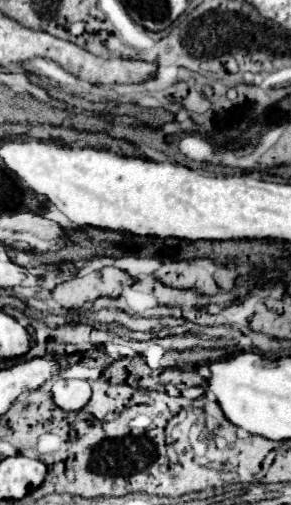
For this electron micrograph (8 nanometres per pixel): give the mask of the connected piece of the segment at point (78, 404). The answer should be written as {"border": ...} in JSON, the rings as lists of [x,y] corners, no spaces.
{"border":[[[61,379],[53,385],[53,401],[63,411],[79,411],[91,399],[91,387],[87,381]]]}

